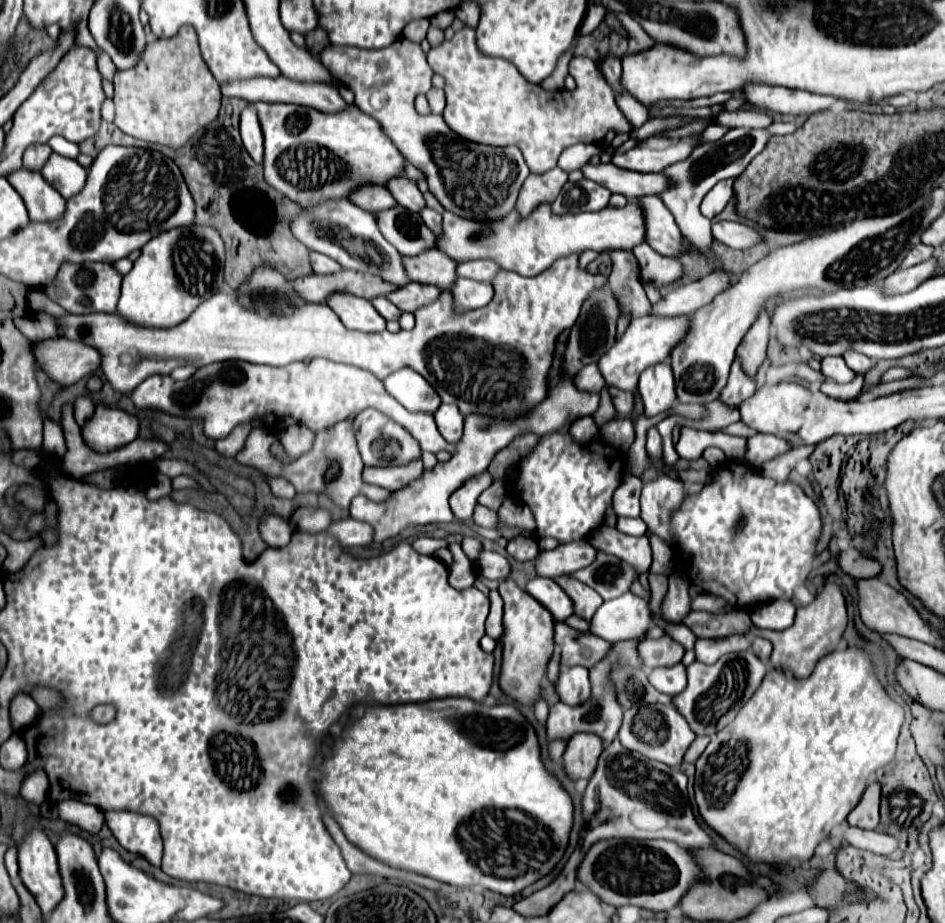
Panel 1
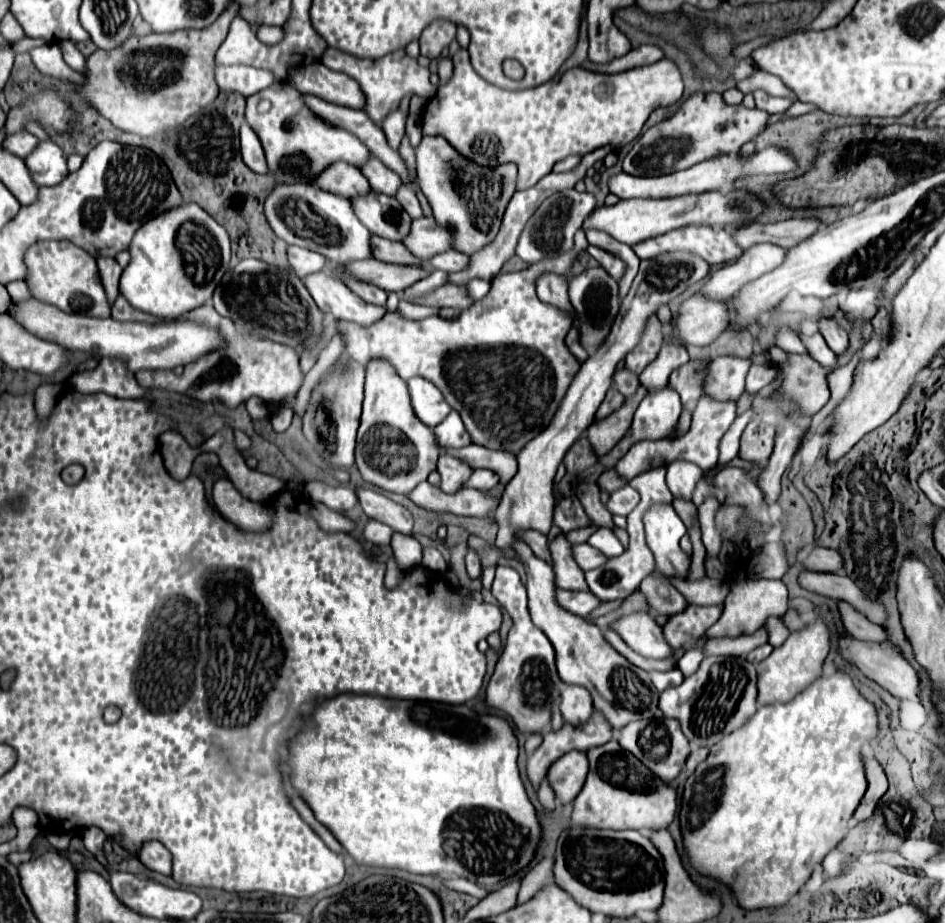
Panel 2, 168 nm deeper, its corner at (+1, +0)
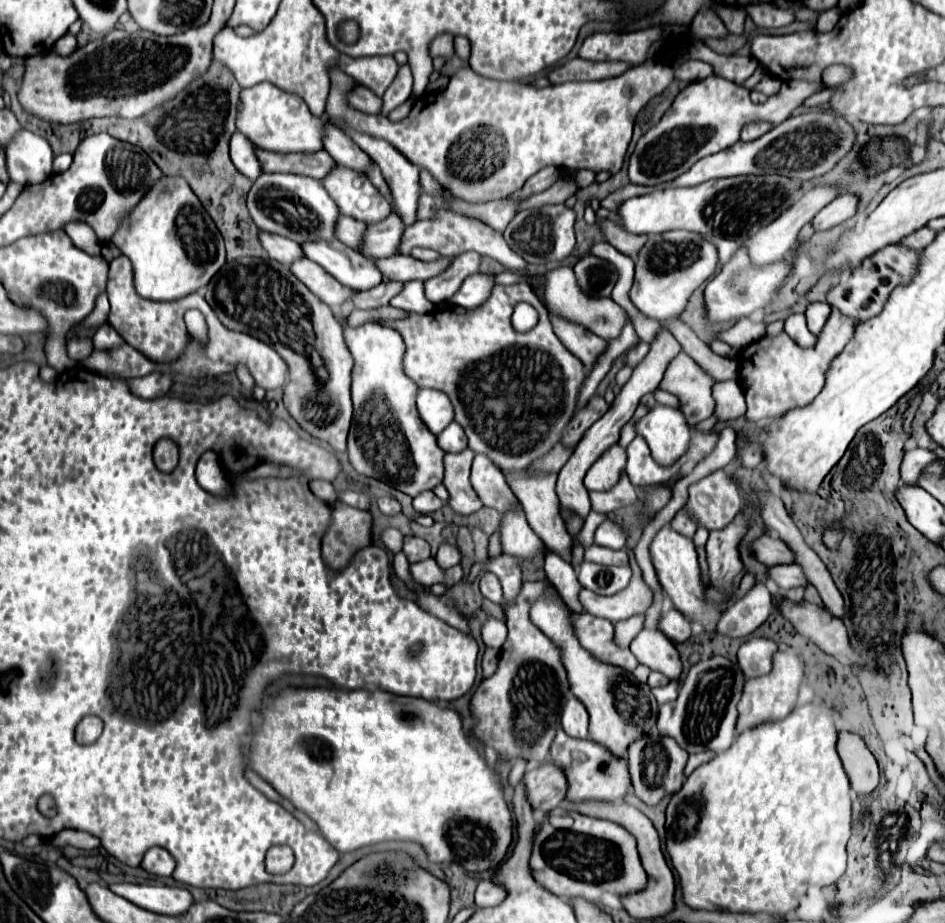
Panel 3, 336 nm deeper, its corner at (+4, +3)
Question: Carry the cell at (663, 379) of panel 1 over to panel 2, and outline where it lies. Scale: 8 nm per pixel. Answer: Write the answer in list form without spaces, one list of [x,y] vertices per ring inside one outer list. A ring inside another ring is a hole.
[[[663,389],[655,395],[645,395],[645,399],[635,411],[629,437],[621,439],[619,445],[607,457],[601,459],[601,463],[605,465],[617,463],[629,451],[629,447],[639,441],[677,439],[679,415],[681,415],[681,401],[675,391]]]

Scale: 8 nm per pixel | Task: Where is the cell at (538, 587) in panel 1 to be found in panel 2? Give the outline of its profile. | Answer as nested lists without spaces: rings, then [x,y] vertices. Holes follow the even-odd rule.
[[[557,589],[557,601],[561,607],[565,607],[567,611],[579,617],[587,617],[595,607],[603,603],[591,591],[579,593],[579,591],[563,591],[563,589]]]

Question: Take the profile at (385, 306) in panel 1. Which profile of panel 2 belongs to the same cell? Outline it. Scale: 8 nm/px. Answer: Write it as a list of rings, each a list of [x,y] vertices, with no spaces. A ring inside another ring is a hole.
[[[343,281],[343,283],[347,283],[347,287],[367,303],[385,305],[385,301],[387,301],[387,293],[375,285],[367,285],[363,281]]]

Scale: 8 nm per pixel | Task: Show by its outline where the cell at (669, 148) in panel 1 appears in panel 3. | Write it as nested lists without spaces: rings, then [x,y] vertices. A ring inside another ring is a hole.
[[[716,74],[690,82],[684,90],[680,90],[660,122],[638,140],[628,162],[630,182],[644,186],[668,182],[688,170],[700,158],[734,146],[740,140],[744,126],[754,122],[770,122],[776,126],[784,122],[810,94],[818,90],[820,86],[812,86],[810,82],[782,82],[776,96],[770,96],[764,104],[754,104],[746,88]]]

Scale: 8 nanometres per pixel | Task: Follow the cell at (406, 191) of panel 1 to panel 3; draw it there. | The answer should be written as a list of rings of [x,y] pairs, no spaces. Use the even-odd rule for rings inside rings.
[[[328,122],[328,134],[324,138],[324,150],[328,150],[328,154],[332,154],[336,162],[340,162],[340,166],[352,168],[360,174],[366,174],[368,168],[374,164],[372,158],[348,138],[348,134],[336,130],[334,126],[330,126],[330,122]]]

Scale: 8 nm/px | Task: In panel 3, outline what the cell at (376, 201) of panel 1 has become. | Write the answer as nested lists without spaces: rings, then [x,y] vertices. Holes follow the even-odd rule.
[[[256,150],[262,170],[264,172],[286,172],[286,174],[300,174],[314,180],[324,180],[338,164],[336,160],[326,152],[314,152],[314,154],[276,154],[266,150]]]

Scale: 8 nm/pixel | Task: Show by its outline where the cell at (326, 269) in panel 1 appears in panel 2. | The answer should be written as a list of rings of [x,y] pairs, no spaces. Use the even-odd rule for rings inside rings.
[[[295,245],[287,247],[287,259],[289,259],[291,269],[299,277],[321,271],[325,267],[325,263],[327,263],[327,259],[323,255],[319,255],[315,251],[309,251],[309,249],[303,249],[303,247],[295,247]]]

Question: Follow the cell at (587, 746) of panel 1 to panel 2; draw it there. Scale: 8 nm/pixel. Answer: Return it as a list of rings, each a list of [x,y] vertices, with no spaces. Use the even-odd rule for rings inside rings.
[[[569,751],[549,767],[547,779],[561,805],[571,803],[579,795],[587,777],[587,769],[589,761],[583,751]]]

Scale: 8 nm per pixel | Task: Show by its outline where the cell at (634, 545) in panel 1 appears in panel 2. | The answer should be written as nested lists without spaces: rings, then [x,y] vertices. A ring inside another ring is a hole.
[[[597,529],[589,537],[589,543],[607,557],[617,557],[623,553],[623,545],[619,543],[619,539],[611,529]]]

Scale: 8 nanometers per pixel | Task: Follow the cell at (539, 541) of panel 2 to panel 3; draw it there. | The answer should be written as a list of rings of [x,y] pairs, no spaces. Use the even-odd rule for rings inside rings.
[[[550,552],[546,554],[546,560],[544,560],[544,572],[546,572],[546,578],[552,582],[552,586],[556,586],[560,598],[564,598],[564,604],[576,614],[584,612],[580,602],[576,602],[576,594],[580,592],[582,586],[576,580],[574,568],[568,562],[564,562],[558,554]]]

